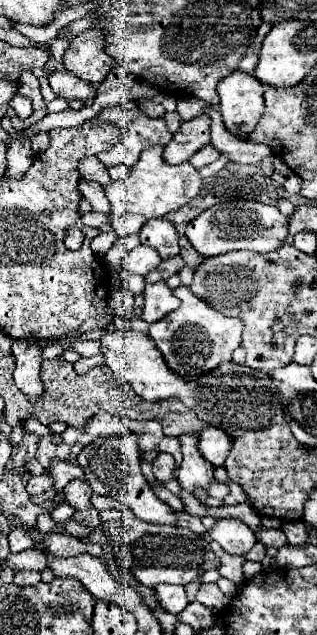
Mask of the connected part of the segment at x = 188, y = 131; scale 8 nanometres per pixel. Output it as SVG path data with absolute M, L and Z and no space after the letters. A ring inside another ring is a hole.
M200 115L180 125L172 141L164 147L162 159L168 165L180 165L192 157L198 149L210 143L210 117Z

